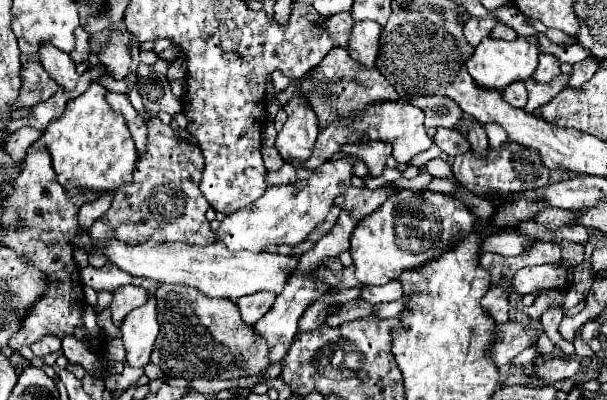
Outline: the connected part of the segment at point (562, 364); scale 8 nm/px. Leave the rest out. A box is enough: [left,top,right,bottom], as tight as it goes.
[536,357,580,383]

